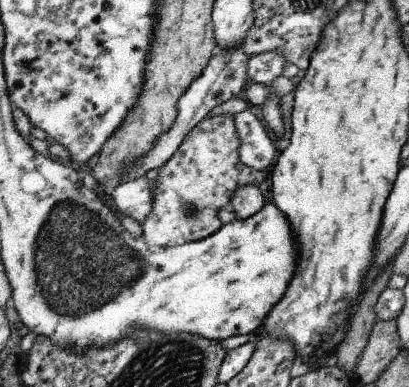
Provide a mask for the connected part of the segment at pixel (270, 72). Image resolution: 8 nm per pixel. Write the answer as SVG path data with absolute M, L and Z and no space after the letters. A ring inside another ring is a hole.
M273 50L249 56L246 63L247 82L262 83L269 90L271 83L283 73L285 66L288 64L284 57Z

